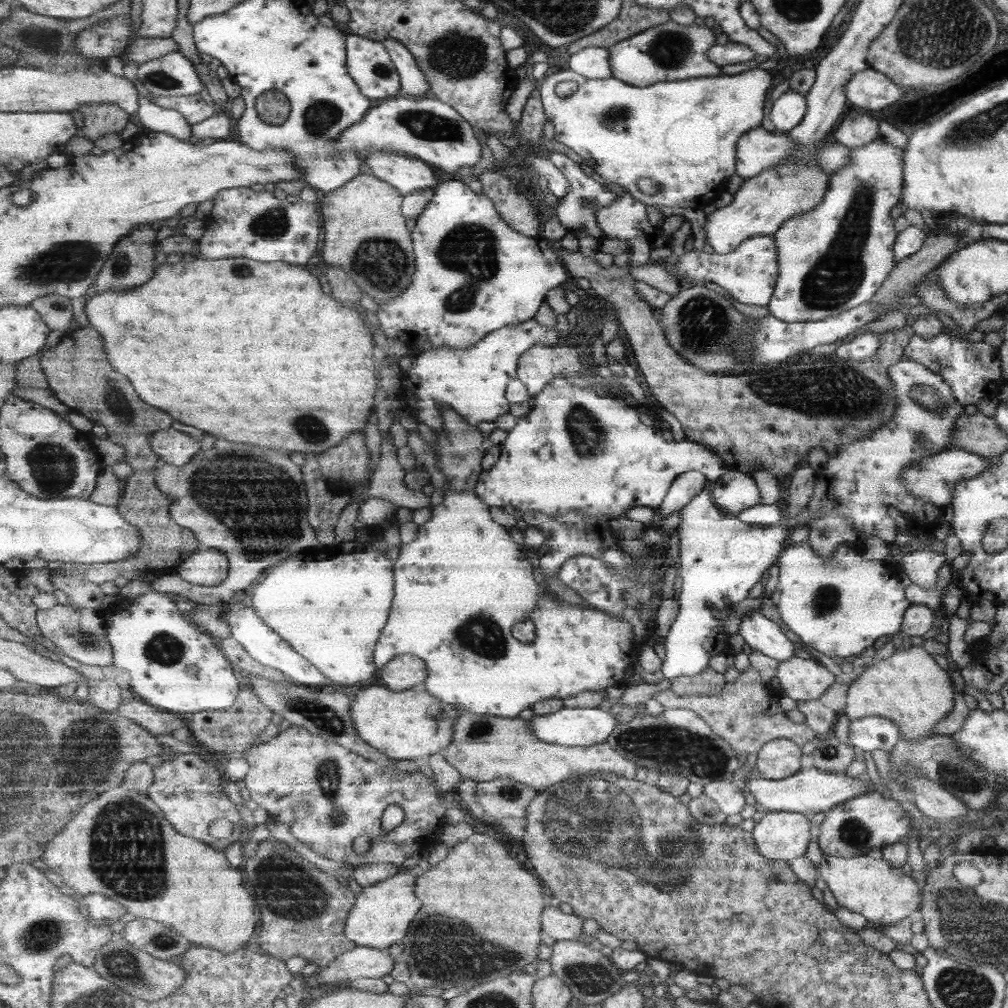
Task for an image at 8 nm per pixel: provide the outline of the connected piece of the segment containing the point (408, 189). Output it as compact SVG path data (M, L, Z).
M390 150L376 154L372 152L366 163L374 175L396 185L404 196L424 191L426 188L436 189L440 185L438 172L430 164L406 154Z

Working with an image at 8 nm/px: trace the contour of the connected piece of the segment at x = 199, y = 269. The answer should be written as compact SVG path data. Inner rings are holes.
M245 257L228 260L196 260L180 264L164 264L158 274L144 286L134 290L113 290L94 293L85 307L90 323L103 334L108 356L115 365L116 372L124 372L136 384L136 390L148 404L172 412L180 422L202 428L232 442L258 444L266 448L294 448L292 452L324 452L328 448L344 443L354 431L363 431L370 415L377 410L378 380L374 364L374 334L366 326L361 312L350 306L342 306L332 294L326 294L311 267L281 261L280 263L260 263Z

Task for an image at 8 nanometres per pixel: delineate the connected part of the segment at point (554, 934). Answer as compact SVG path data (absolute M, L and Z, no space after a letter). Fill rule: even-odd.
M555 906L544 911L544 930L550 942L578 941L585 937L584 919L575 912L566 914Z

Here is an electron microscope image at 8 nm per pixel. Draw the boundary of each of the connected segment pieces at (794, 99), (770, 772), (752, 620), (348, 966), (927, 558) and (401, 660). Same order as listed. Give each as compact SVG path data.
M790 87L772 104L768 118L776 130L788 133L802 120L806 107L806 96Z
M777 739L763 745L758 752L755 768L760 777L780 780L800 770L801 747L792 740Z
M758 611L746 612L739 626L740 636L753 650L762 652L778 662L794 657L797 647L786 637L776 622L758 614Z
M356 947L339 956L331 966L323 970L312 980L315 984L336 984L367 978L384 978L392 974L398 959L392 952L372 947Z
M914 550L902 554L899 572L904 572L912 583L920 588L930 589L934 587L938 579L938 571L948 560L944 553L932 550Z
M416 654L398 655L381 670L385 685L395 692L412 690L430 676L428 664Z

